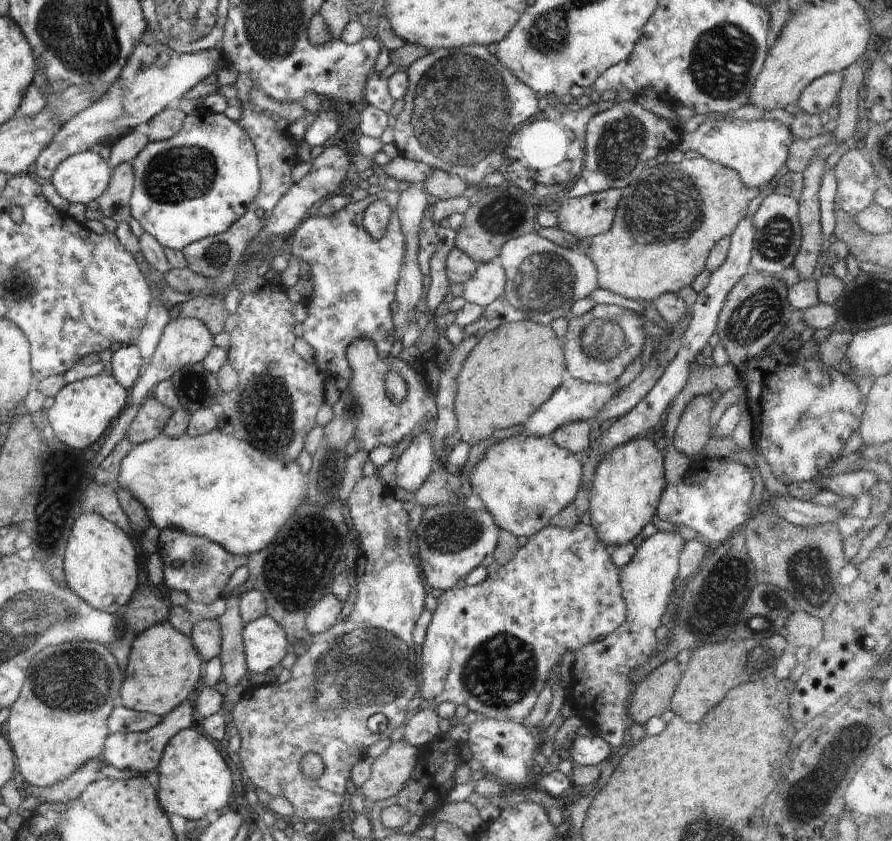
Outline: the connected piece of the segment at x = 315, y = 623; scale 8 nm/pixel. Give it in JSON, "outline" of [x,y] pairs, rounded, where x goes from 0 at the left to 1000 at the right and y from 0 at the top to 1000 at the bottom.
{"outline":[[[371,705],[363,709],[348,725],[343,732],[342,744],[344,751],[351,756],[361,751],[365,751],[380,740],[380,731],[385,724],[385,717],[378,713]]]}

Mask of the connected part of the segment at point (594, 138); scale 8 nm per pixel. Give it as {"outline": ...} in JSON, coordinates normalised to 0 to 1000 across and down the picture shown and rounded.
{"outline":[[[689,120],[686,128],[667,137],[658,149],[652,205],[642,208],[627,203],[621,218],[630,219],[617,220],[617,227],[626,229],[638,225],[640,235],[651,235],[680,225],[697,226],[715,214],[726,190],[762,176],[765,162],[766,157],[760,151],[753,150],[750,143],[738,140],[714,120]]]}

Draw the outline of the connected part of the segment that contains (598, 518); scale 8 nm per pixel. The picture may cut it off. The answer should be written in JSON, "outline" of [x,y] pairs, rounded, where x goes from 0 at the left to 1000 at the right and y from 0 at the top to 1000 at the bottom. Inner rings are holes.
{"outline":[[[722,518],[688,533],[673,547],[660,580],[659,605],[663,625],[675,648],[693,650],[706,646],[731,621],[747,578],[743,546],[734,526]]]}

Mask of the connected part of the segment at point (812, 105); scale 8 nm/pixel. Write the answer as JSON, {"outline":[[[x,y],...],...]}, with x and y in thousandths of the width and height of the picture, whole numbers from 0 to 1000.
{"outline":[[[943,84],[919,90],[919,93],[913,95],[900,106],[900,109],[896,113],[893,124],[890,124],[890,126],[893,126],[893,128],[897,128],[897,131],[905,136],[925,139],[927,128],[933,124],[938,124],[941,109],[946,105],[947,100],[946,88],[947,86]]]}

